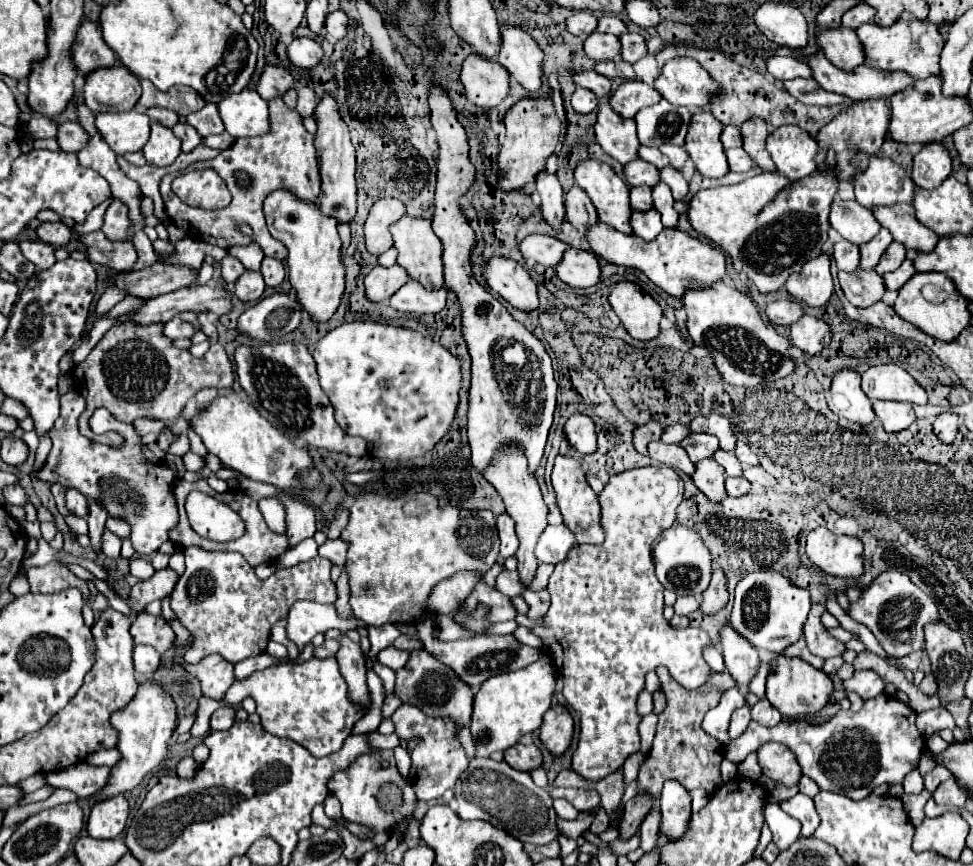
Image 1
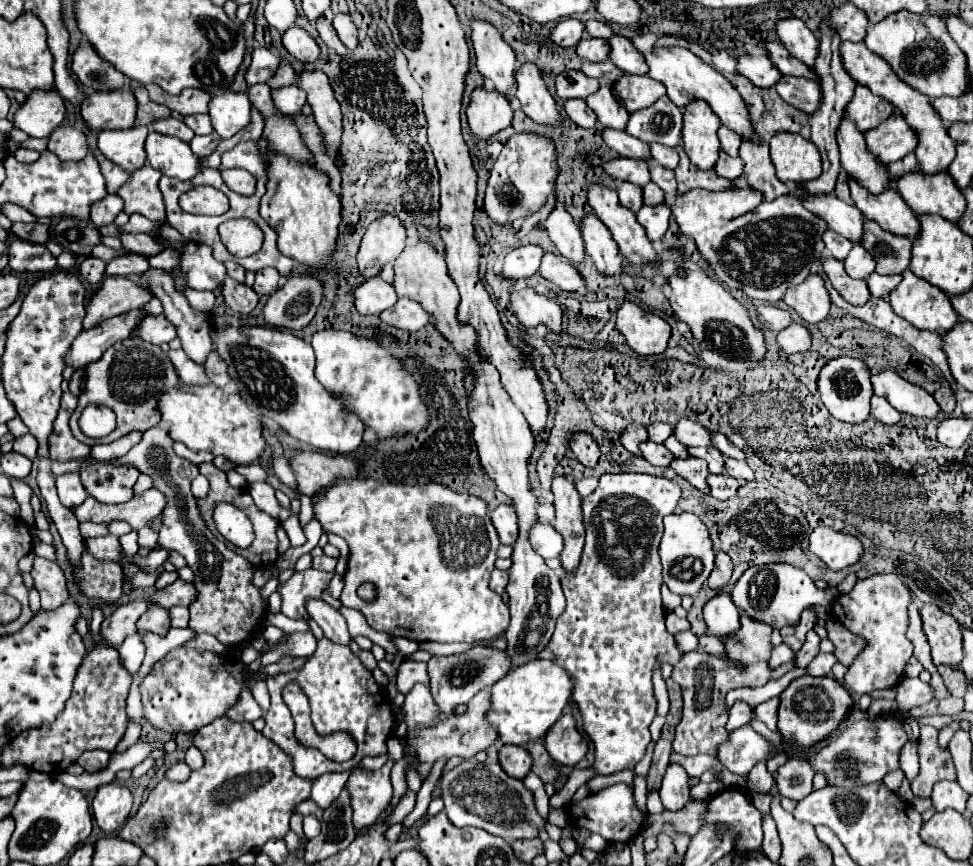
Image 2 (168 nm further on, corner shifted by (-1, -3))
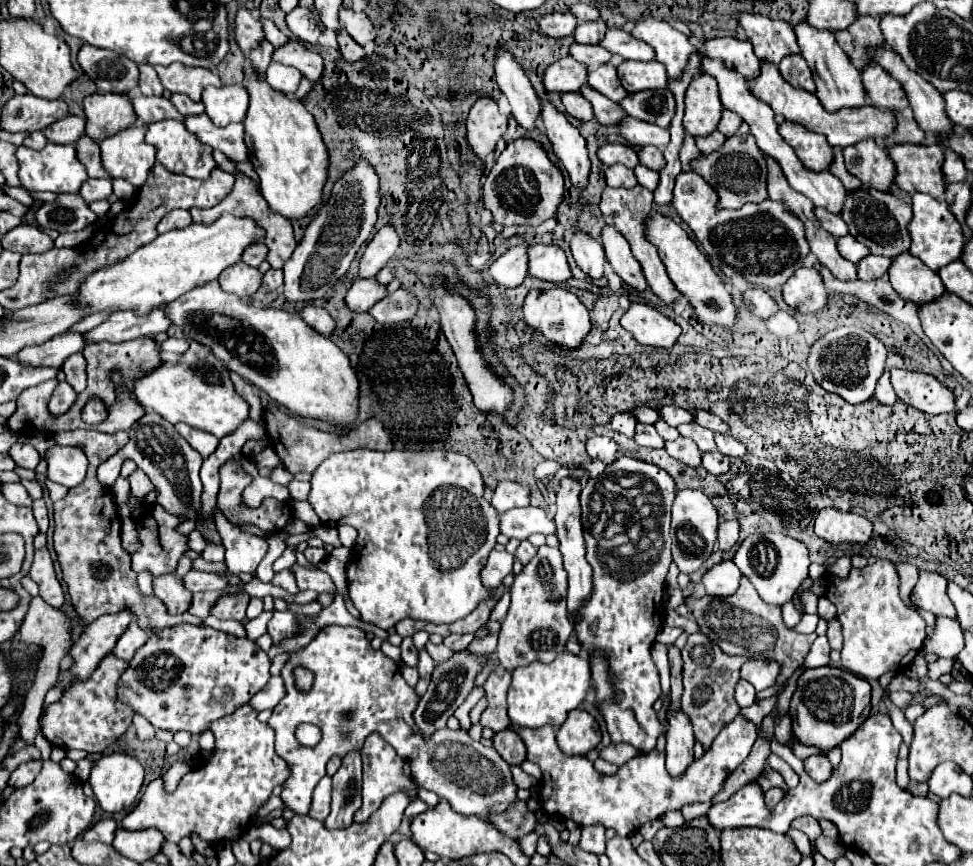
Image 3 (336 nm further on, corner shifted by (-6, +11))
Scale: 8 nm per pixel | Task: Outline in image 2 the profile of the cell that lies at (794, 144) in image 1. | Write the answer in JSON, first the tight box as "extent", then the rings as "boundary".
{"extent":[770,133,822,183],"boundary":[[[776,133],[770,139],[770,159],[784,183],[810,181],[822,173],[818,147],[798,133]]]}

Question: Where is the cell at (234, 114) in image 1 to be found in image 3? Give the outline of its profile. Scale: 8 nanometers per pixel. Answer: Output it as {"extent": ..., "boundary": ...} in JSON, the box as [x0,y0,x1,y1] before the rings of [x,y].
{"extent":[203,85,249,127],"boundary":[[[243,85],[229,87],[209,87],[203,93],[205,113],[217,127],[225,127],[235,121],[243,121],[249,105],[247,89]]]}

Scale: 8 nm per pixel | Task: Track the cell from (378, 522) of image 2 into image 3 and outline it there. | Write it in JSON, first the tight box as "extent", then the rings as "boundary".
{"extent":[309,449,499,629],"boundary":[[[353,449],[347,453],[333,453],[317,467],[317,471],[313,473],[313,479],[311,479],[309,503],[315,509],[315,513],[319,515],[321,523],[351,525],[359,531],[359,537],[357,537],[357,541],[351,549],[351,557],[347,561],[347,585],[349,585],[351,601],[355,603],[355,609],[359,611],[361,621],[377,625],[381,629],[391,629],[401,619],[407,619],[407,617],[421,619],[421,621],[433,621],[433,623],[449,623],[449,621],[457,621],[459,617],[469,615],[477,607],[477,601],[483,601],[485,597],[489,597],[489,593],[493,593],[493,589],[485,589],[479,579],[481,565],[485,565],[485,557],[493,549],[495,537],[499,535],[497,511],[491,507],[491,503],[487,503],[483,499],[483,487],[485,485],[483,485],[481,473],[475,467],[475,463],[463,453],[445,451],[445,449],[421,449],[421,451],[413,451],[413,449],[391,449],[391,451]]]}

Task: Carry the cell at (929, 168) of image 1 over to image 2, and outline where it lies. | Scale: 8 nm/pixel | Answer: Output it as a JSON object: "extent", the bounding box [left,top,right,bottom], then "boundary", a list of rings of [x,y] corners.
{"extent":[840,41,956,175],"boundary":[[[842,41],[840,45],[840,55],[842,55],[842,65],[848,71],[848,75],[860,83],[866,85],[874,95],[884,97],[886,101],[890,101],[896,109],[900,109],[900,113],[904,115],[904,119],[908,121],[908,125],[912,125],[918,133],[918,147],[916,147],[916,159],[920,165],[920,171],[924,171],[926,175],[934,175],[940,171],[946,171],[946,167],[952,163],[954,157],[954,147],[956,143],[952,143],[940,115],[936,115],[936,109],[932,107],[930,99],[926,95],[920,95],[918,91],[914,91],[912,87],[908,87],[908,83],[904,83],[902,79],[898,79],[898,75],[892,71],[892,67],[888,67],[888,63],[884,63],[884,59],[876,57],[872,51],[868,51],[868,47],[860,41],[860,43],[852,43],[852,41]]]}

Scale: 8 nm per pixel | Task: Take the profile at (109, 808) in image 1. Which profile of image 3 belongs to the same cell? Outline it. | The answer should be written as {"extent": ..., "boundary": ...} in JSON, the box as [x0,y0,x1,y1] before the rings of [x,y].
{"extent":[87,753,143,813],"boundary":[[[127,753],[103,755],[93,763],[87,783],[103,811],[121,813],[135,803],[141,791],[143,767]]]}

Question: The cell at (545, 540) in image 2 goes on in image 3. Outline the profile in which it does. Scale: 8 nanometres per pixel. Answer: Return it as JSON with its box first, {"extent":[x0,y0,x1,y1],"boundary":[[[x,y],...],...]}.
{"extent":[499,507,555,539],"boundary":[[[539,507],[509,509],[499,515],[499,529],[509,539],[527,539],[531,533],[551,535],[555,533],[553,519]]]}

